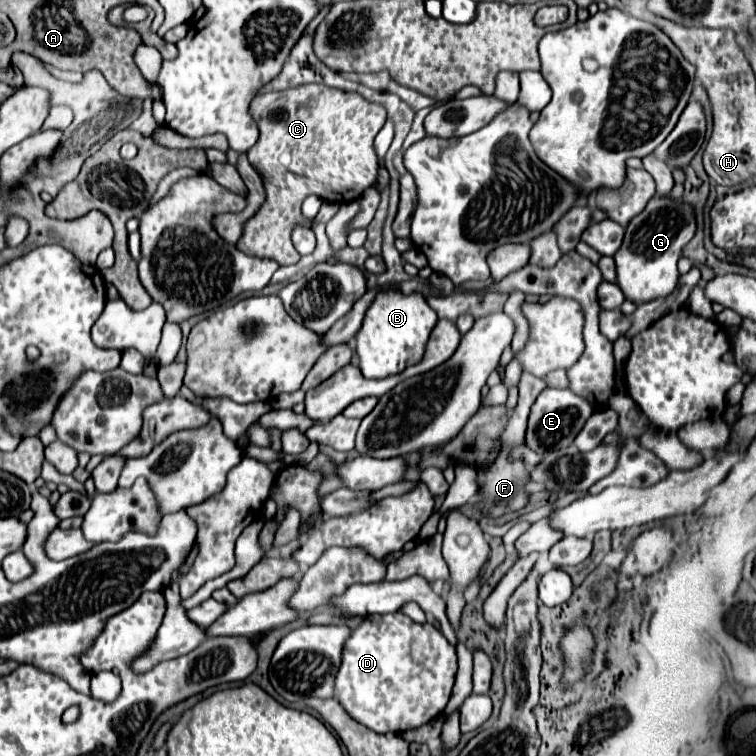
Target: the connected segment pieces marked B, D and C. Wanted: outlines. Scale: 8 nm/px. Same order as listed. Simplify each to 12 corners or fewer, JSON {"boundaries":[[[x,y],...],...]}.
{"boundaries":[[[381,291],[355,335],[367,379],[399,375],[439,321],[423,295]],[[367,615],[337,701],[375,733],[443,713],[455,647],[431,623]],[[301,85],[257,95],[267,199],[237,247],[293,265],[305,197],[375,185],[387,111]]]}

